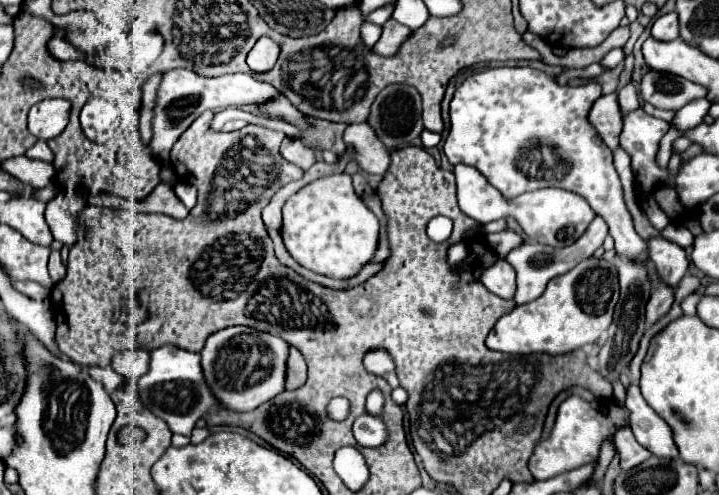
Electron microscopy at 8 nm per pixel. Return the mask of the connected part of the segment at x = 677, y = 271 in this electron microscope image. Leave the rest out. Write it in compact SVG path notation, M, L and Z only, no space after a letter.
M651 236L647 240L647 246L649 246L649 258L651 258L659 278L669 286L677 286L689 266L685 250L673 242L665 240L663 236Z

